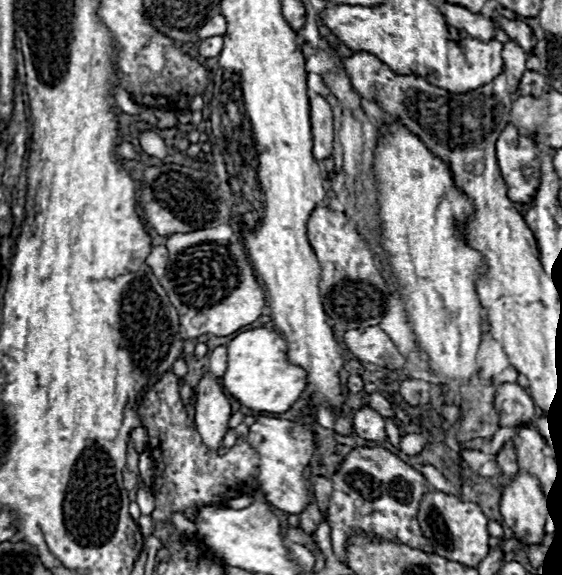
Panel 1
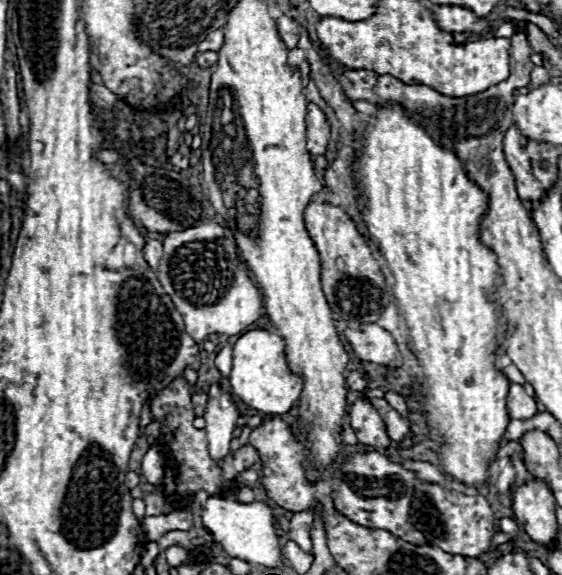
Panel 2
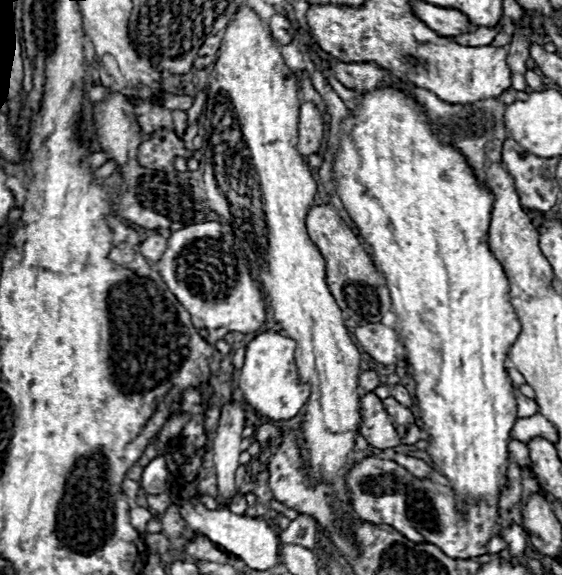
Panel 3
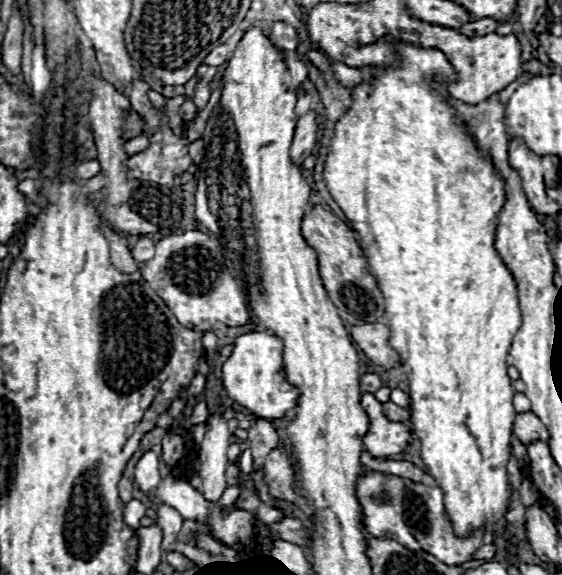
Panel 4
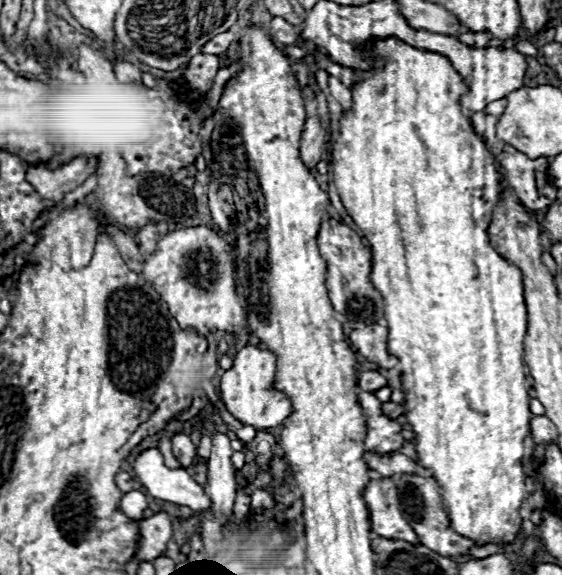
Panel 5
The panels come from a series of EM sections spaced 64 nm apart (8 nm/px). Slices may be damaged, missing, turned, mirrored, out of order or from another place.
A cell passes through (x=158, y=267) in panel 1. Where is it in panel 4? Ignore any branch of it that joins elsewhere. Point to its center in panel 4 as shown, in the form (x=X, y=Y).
(x=143, y=249)

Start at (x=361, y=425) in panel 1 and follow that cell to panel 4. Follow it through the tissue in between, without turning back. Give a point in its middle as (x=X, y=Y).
(x=384, y=438)

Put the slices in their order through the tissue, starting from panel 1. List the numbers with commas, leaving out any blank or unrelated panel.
1, 2, 3, 4, 5

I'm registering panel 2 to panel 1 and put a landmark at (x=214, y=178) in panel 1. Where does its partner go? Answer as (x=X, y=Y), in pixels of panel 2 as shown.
(x=206, y=178)

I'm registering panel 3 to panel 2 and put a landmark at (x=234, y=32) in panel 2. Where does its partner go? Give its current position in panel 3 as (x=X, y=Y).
(x=228, y=36)

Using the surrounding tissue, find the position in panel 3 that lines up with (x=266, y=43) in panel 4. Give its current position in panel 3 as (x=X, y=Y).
(x=260, y=36)

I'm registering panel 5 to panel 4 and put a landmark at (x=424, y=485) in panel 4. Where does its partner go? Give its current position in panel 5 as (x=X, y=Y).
(x=425, y=481)

